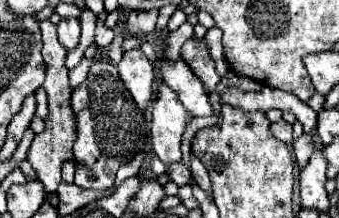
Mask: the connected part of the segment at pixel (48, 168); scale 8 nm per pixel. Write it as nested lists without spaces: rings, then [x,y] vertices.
[[[45,19],[39,23],[41,27],[41,33],[43,33],[43,59],[47,63],[47,79],[45,79],[45,91],[47,91],[47,97],[49,97],[49,111],[51,115],[45,119],[45,131],[41,135],[35,135],[33,143],[31,143],[31,149],[27,153],[27,161],[33,165],[33,169],[37,171],[39,175],[39,181],[45,185],[45,199],[49,193],[55,193],[57,191],[57,185],[61,183],[61,167],[65,161],[71,161],[73,153],[71,153],[71,147],[73,147],[73,141],[75,141],[75,135],[77,131],[73,129],[75,127],[75,121],[73,121],[73,111],[71,111],[71,105],[69,105],[69,99],[71,99],[71,89],[69,89],[69,79],[67,79],[67,67],[65,67],[65,47],[61,47],[59,39],[57,39],[57,27]]]

